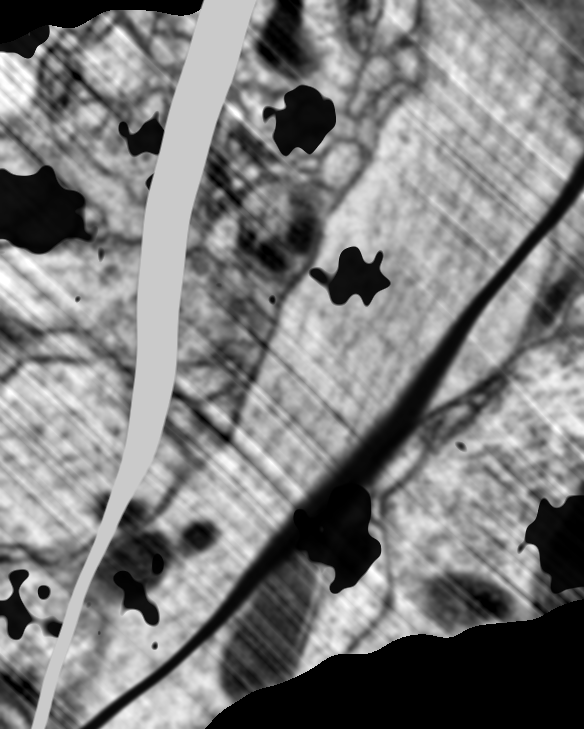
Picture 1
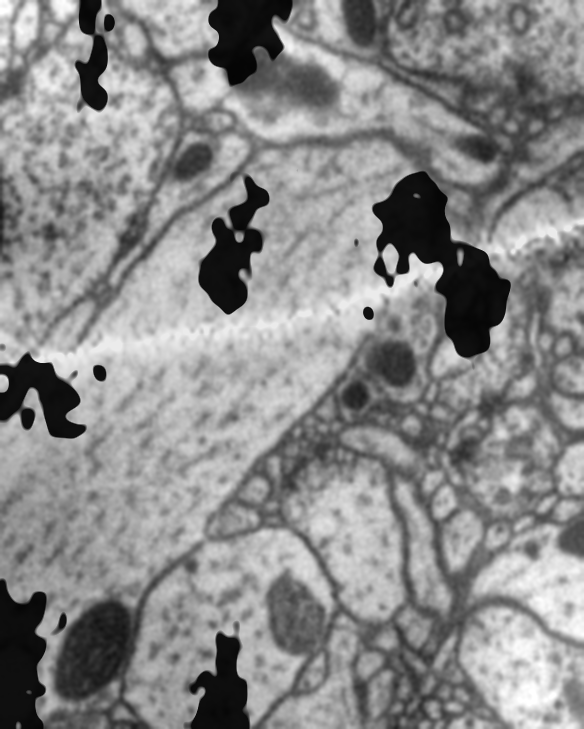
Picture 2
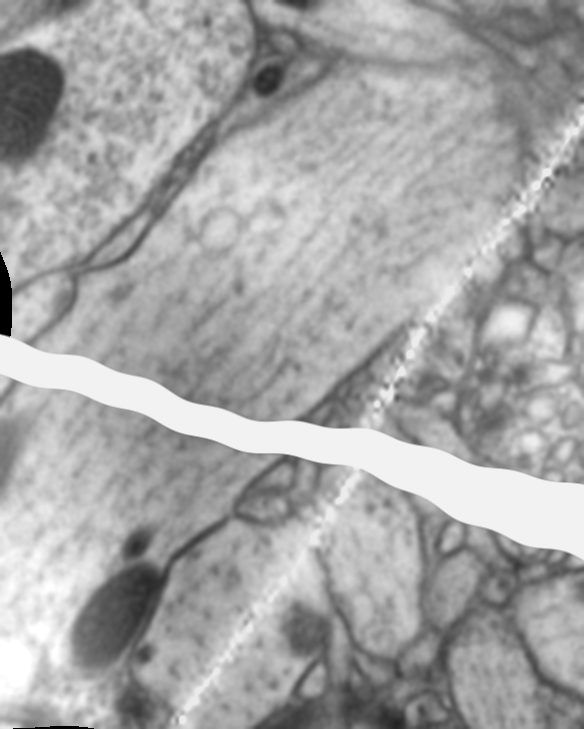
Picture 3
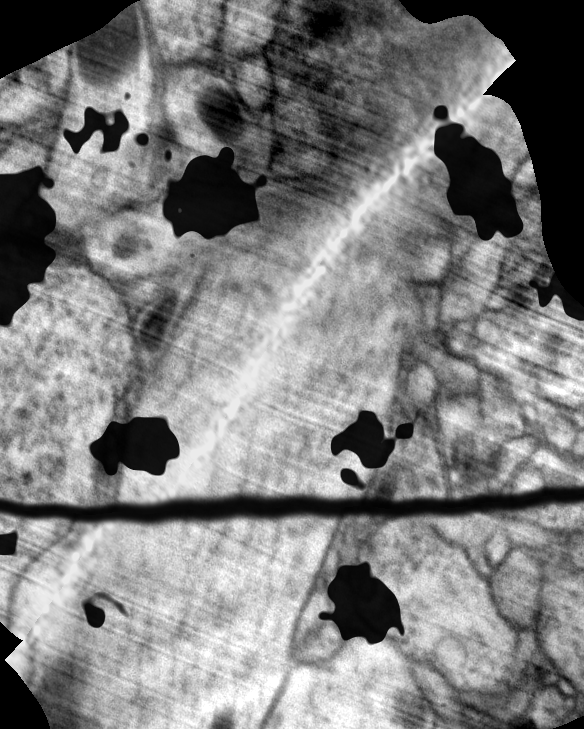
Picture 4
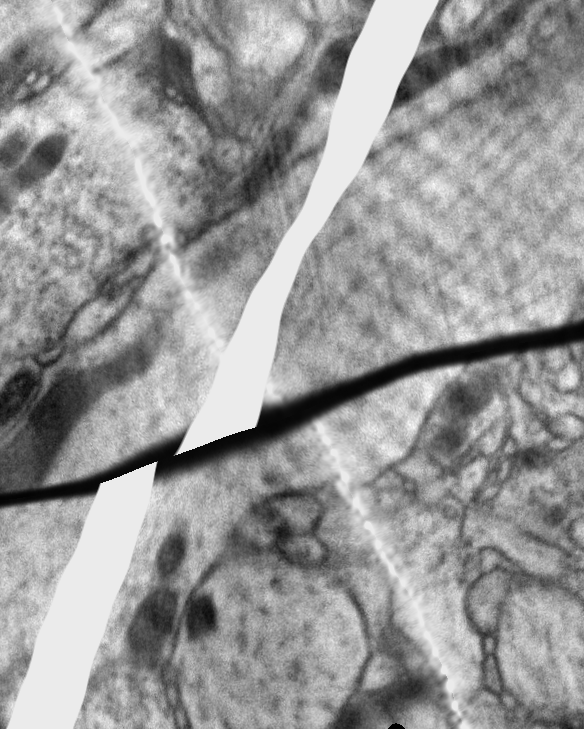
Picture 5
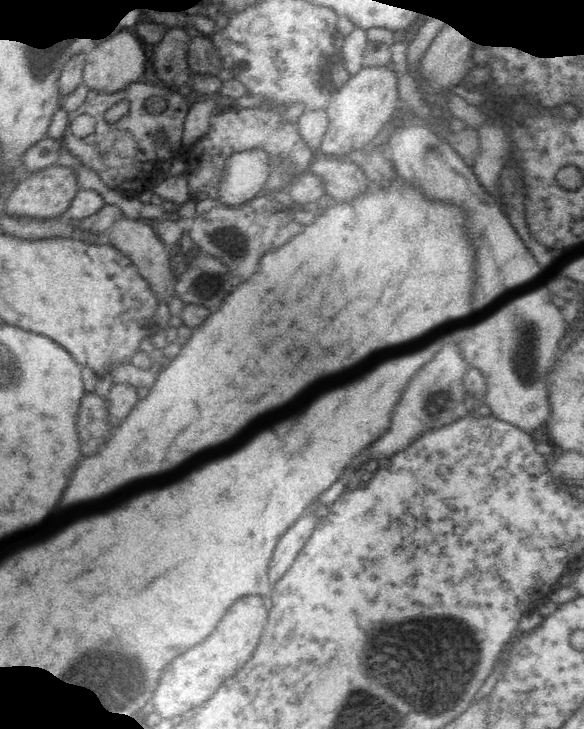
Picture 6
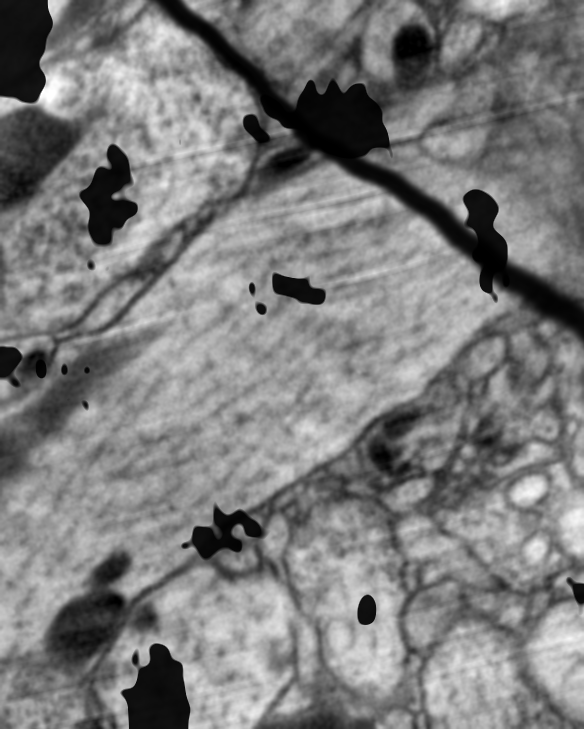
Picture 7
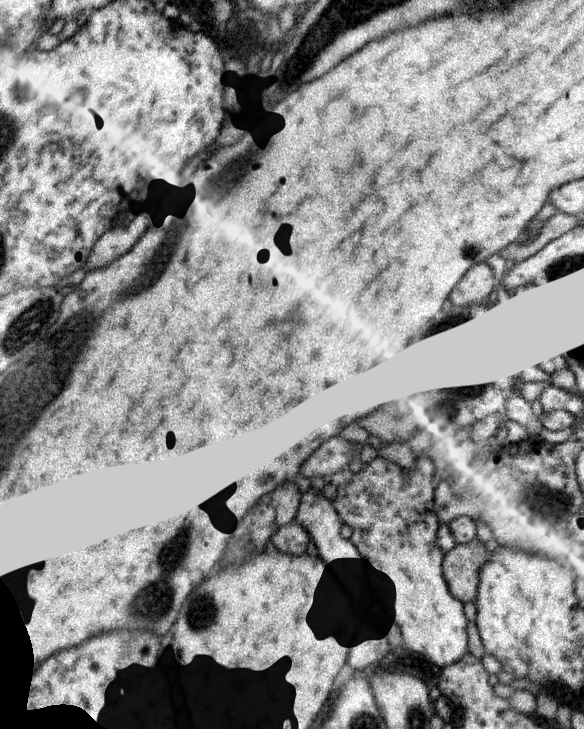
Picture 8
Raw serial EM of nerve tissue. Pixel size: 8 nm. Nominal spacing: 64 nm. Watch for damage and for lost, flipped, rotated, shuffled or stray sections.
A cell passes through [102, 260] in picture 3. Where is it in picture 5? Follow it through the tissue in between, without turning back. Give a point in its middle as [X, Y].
[97, 312]

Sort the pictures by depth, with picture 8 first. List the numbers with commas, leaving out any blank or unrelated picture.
8, 5, 1, 7, 4, 3, 6, 2

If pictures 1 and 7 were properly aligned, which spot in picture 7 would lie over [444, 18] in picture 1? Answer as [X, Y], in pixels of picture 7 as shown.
[566, 275]

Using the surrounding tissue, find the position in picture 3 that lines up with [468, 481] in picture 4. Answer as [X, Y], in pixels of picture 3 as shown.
[491, 374]

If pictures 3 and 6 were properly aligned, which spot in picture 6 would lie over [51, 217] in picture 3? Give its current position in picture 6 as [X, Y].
[318, 618]

